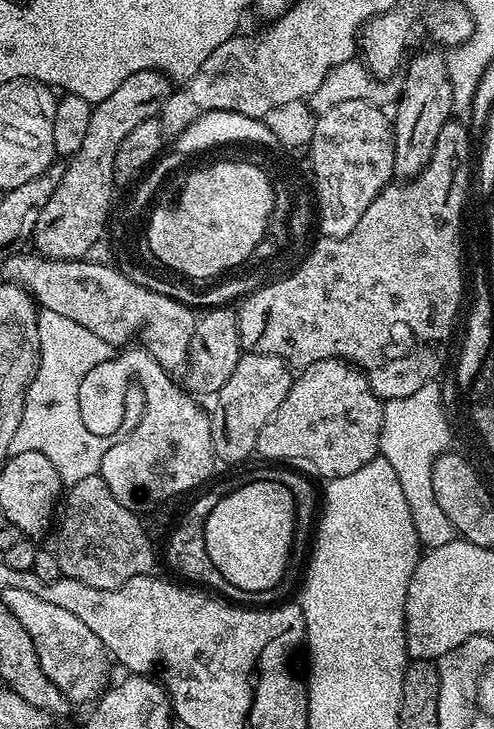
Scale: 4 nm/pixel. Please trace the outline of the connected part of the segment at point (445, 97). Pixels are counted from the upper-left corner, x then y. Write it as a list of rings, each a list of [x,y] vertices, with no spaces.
[[[424,52],[416,56],[403,69],[404,81],[400,84],[400,101],[396,104],[396,116],[392,120],[394,134],[395,175],[411,178],[424,169],[438,146],[438,134],[446,126],[452,111],[452,82],[446,60],[436,52]]]

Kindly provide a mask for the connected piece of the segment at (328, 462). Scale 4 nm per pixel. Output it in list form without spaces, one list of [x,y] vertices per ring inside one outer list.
[[[319,360],[299,369],[278,410],[268,419],[266,426],[262,426],[255,455],[264,460],[277,460],[280,464],[288,464],[284,466],[312,478],[321,476],[321,481],[324,482],[354,474],[354,470],[362,470],[366,462],[377,459],[383,410],[383,403],[370,390],[367,375],[356,365],[349,364],[347,360]]]

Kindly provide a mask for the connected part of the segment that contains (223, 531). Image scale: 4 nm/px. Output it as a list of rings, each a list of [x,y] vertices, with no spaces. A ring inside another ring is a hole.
[[[252,480],[241,483],[230,494],[220,497],[218,506],[210,510],[206,518],[206,554],[210,554],[210,562],[230,582],[237,592],[261,592],[270,590],[284,579],[292,548],[292,535],[295,532],[296,512],[292,492],[287,484],[276,480]]]

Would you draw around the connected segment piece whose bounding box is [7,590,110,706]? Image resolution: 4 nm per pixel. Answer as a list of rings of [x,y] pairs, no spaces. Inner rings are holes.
[[[18,590],[14,593],[16,600],[9,599],[7,606],[26,626],[34,646],[38,650],[38,662],[42,670],[46,670],[46,678],[66,694],[73,705],[80,706],[89,700],[95,701],[109,687],[108,664],[110,657],[98,634],[92,633],[70,610],[62,610],[62,606],[54,606],[50,602],[42,602],[30,590]]]

